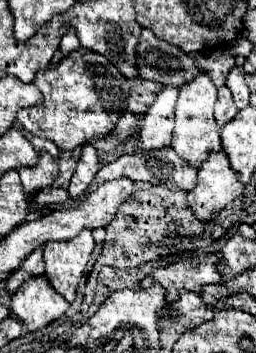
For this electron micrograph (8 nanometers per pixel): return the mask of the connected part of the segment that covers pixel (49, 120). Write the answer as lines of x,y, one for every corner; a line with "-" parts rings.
76,50
74,58
64,58
56,68
48,68
48,72
38,72
34,84
42,90
44,102
18,112
18,122
30,134
54,142
62,152
94,138
106,138
128,108
128,80
96,52

